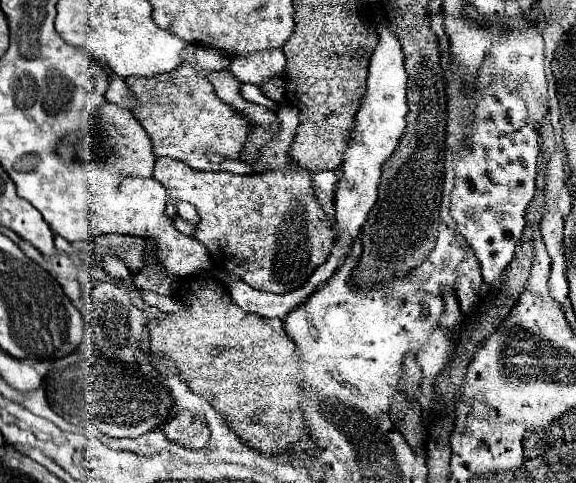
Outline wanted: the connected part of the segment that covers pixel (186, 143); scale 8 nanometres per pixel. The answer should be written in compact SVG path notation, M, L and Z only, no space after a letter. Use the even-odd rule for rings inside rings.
M195 46L193 60L181 64L173 72L157 74L151 78L125 78L139 100L139 106L133 114L149 134L157 158L171 156L197 170L207 170L207 152L217 152L231 160L241 158L241 150L249 134L249 124L243 116L233 112L233 108L217 98L213 84L207 80L209 70L225 70L233 58L235 56L215 48Z

